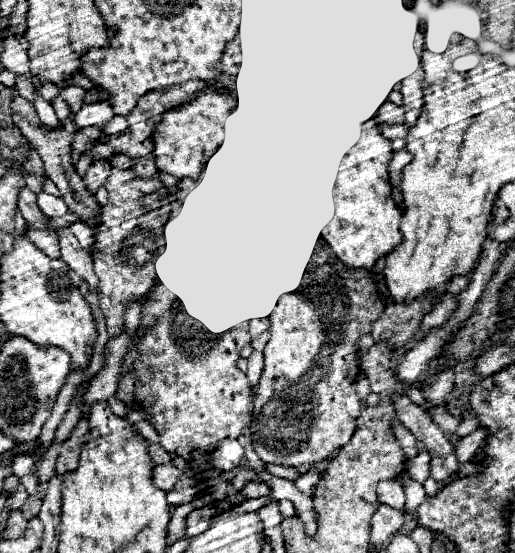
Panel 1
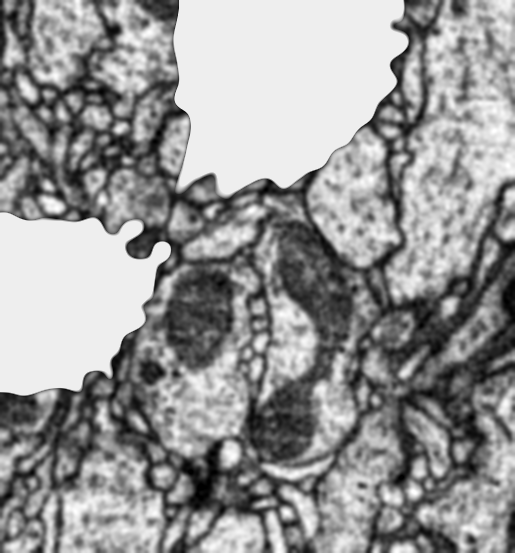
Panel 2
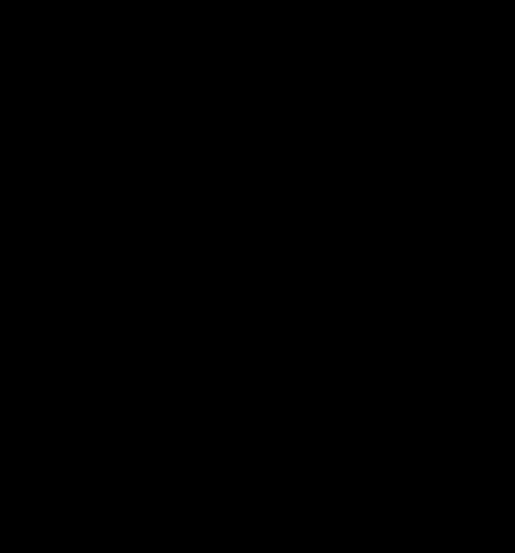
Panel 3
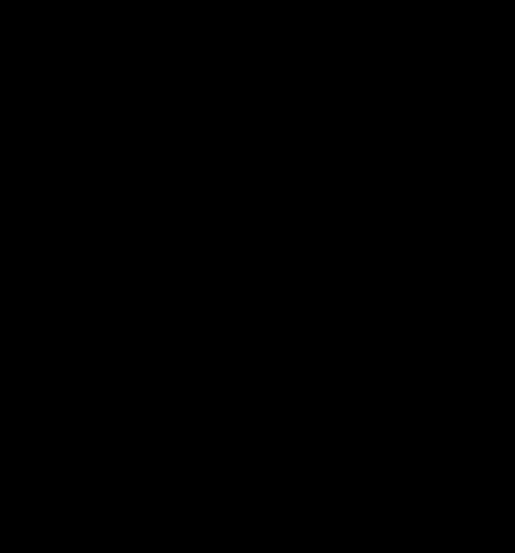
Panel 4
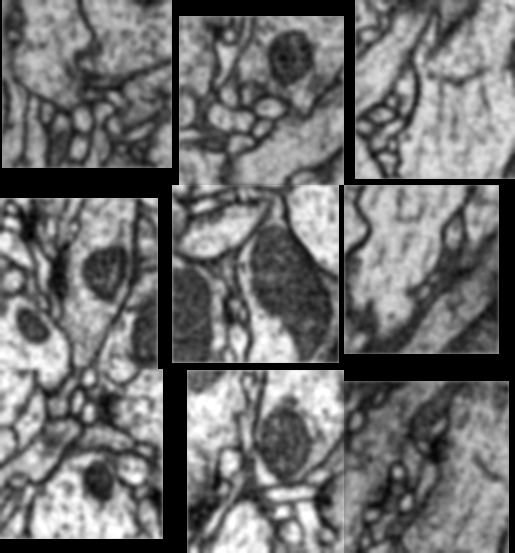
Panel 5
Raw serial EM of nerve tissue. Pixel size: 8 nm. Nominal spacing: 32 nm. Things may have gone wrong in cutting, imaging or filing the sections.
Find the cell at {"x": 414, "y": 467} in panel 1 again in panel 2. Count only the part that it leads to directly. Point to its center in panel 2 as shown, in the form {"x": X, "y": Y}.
{"x": 418, "y": 468}

